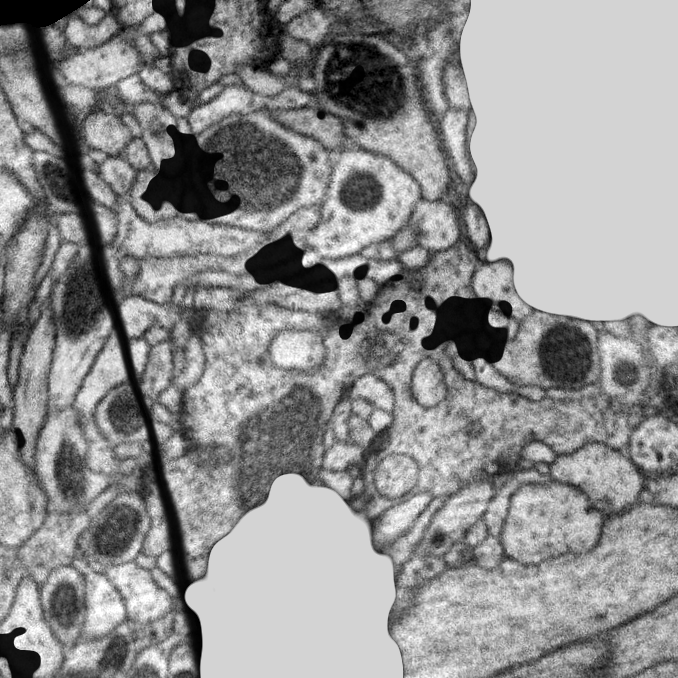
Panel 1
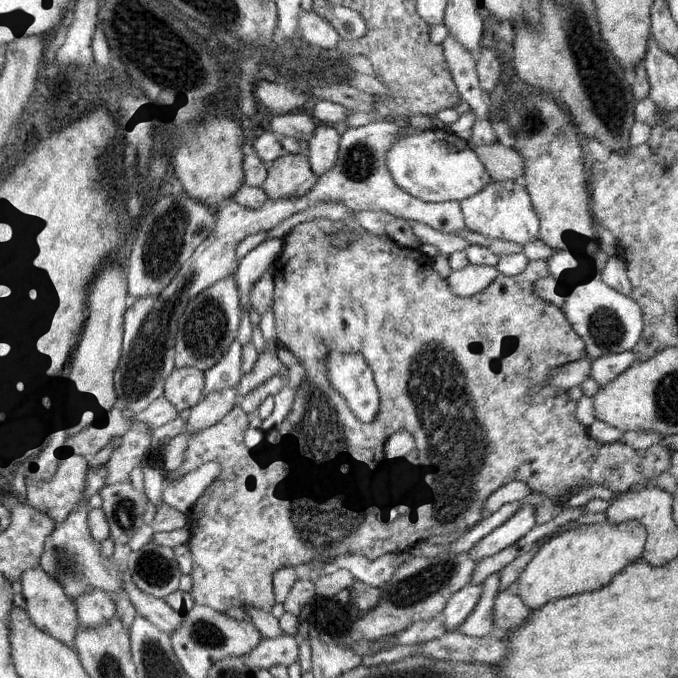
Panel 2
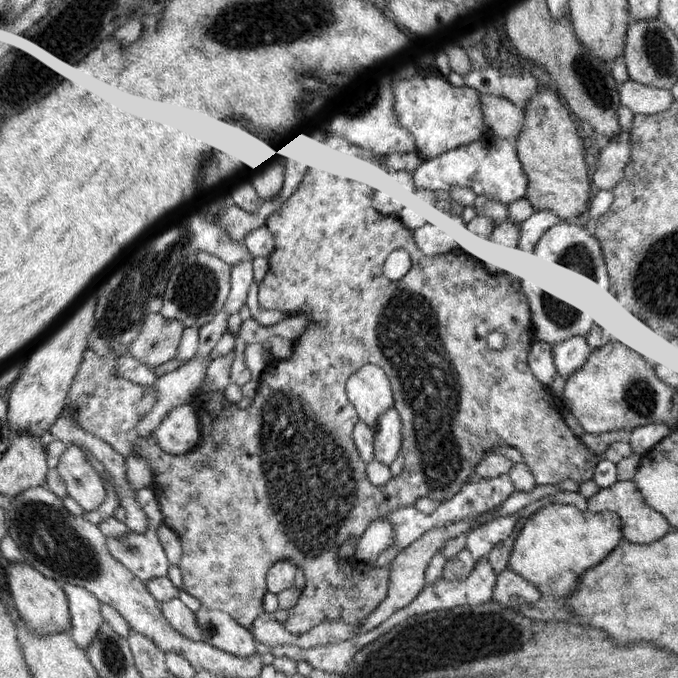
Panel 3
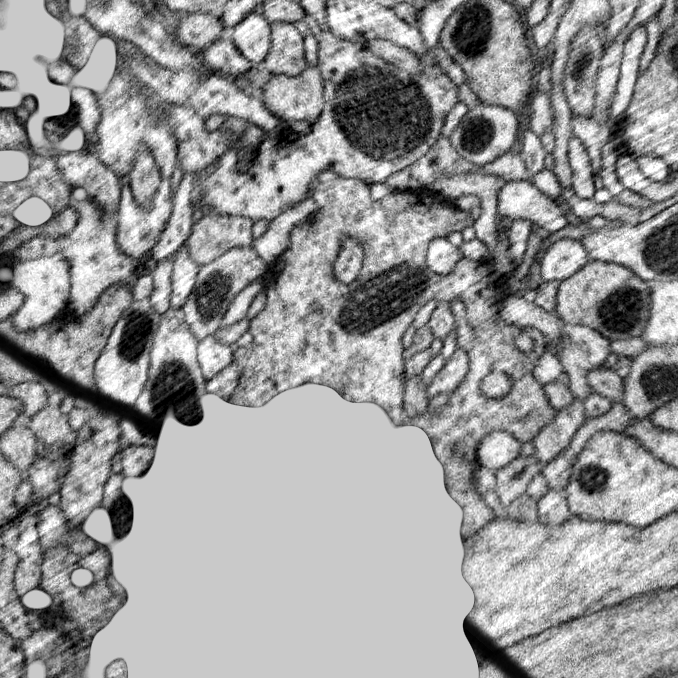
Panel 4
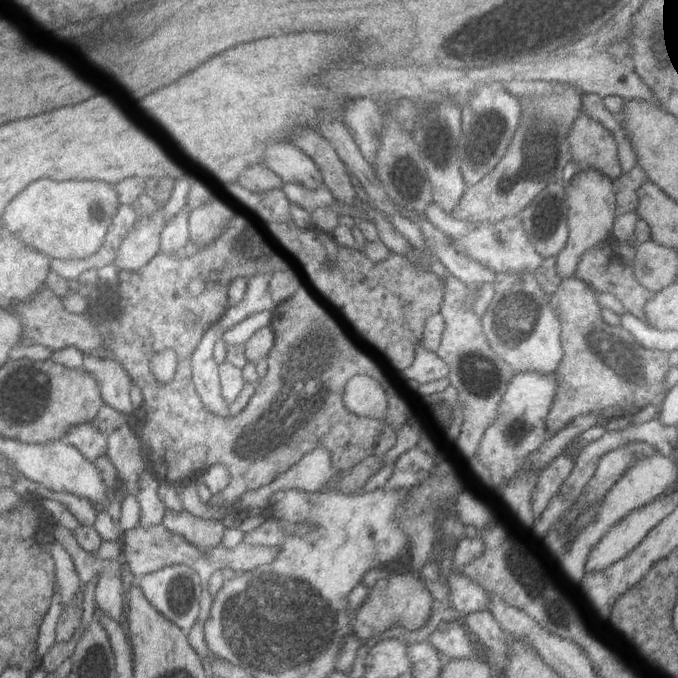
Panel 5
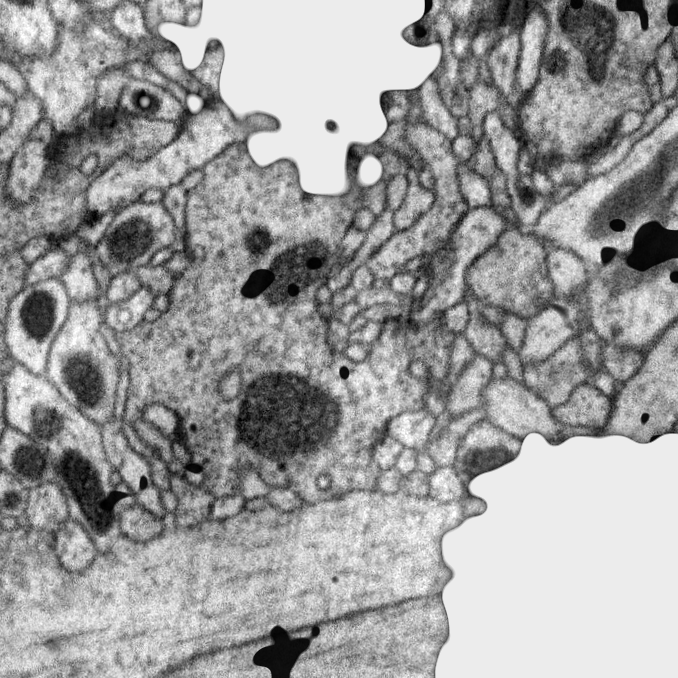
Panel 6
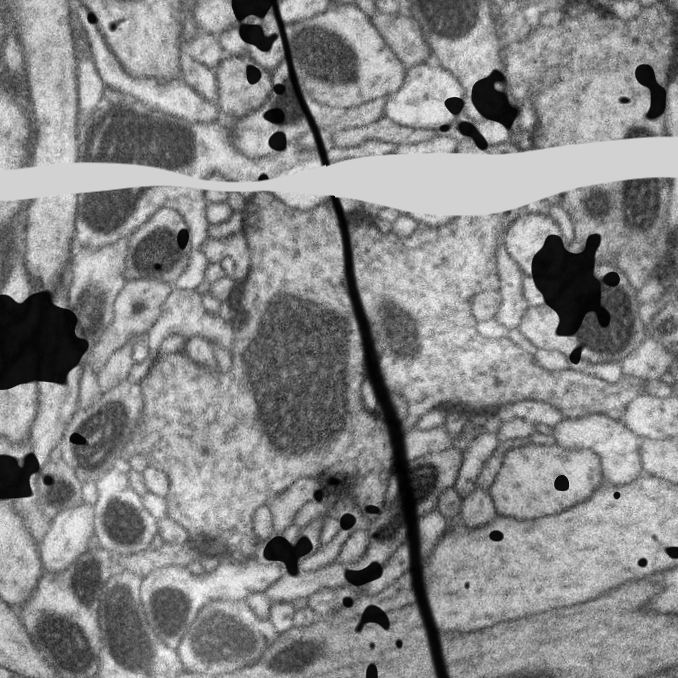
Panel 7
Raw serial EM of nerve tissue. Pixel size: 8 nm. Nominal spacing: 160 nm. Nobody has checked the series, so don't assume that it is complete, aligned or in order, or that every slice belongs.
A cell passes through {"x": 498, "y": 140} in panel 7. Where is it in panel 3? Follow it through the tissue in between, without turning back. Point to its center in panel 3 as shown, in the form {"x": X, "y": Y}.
{"x": 532, "y": 230}

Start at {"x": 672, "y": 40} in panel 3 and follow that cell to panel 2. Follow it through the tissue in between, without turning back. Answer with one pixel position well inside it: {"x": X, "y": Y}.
{"x": 670, "y": 90}

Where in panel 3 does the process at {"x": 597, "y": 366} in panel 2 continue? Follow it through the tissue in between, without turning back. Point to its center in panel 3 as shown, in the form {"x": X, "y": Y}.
{"x": 567, "y": 357}

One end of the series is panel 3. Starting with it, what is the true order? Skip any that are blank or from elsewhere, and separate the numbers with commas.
3, 2, 7, 1, 5, 4, 6

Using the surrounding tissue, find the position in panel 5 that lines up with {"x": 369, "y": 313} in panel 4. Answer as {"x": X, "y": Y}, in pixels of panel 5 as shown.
{"x": 300, "y": 403}

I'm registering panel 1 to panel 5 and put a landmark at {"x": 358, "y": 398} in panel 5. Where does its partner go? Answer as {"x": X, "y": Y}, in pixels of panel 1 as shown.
{"x": 225, "y": 390}

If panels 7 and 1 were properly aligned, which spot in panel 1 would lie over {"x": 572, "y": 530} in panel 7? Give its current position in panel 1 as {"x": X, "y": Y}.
{"x": 583, "y": 578}

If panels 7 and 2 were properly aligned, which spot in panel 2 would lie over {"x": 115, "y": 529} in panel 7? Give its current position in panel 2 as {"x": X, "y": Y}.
{"x": 143, "y": 563}

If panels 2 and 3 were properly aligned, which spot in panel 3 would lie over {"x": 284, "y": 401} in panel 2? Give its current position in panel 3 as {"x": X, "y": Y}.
{"x": 255, "y": 355}

